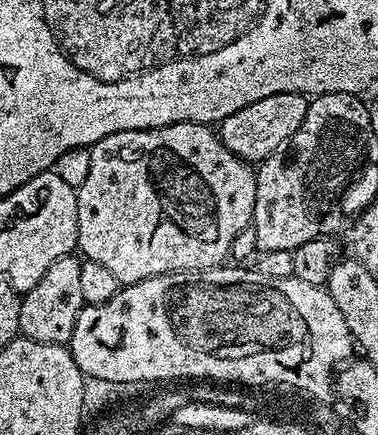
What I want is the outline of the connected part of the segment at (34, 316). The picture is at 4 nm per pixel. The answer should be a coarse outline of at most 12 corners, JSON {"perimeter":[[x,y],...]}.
{"perimeter":[[56,260],[21,295],[21,337],[69,343],[81,261]]}

